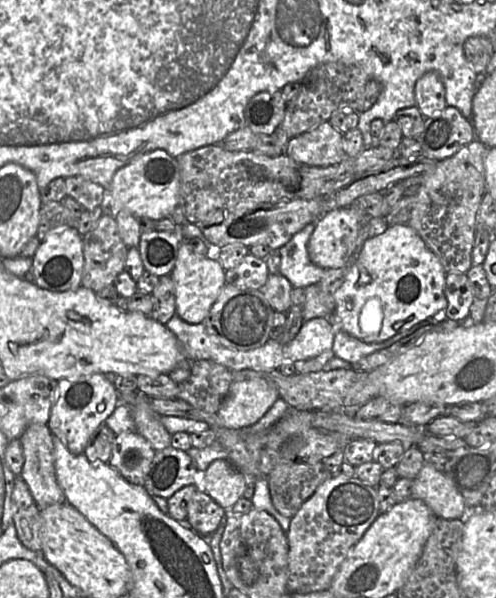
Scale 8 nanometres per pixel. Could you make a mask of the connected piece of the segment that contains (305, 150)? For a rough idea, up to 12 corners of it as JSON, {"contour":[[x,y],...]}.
{"contour":[[329,122],[291,138],[286,155],[327,167],[346,158]]}

